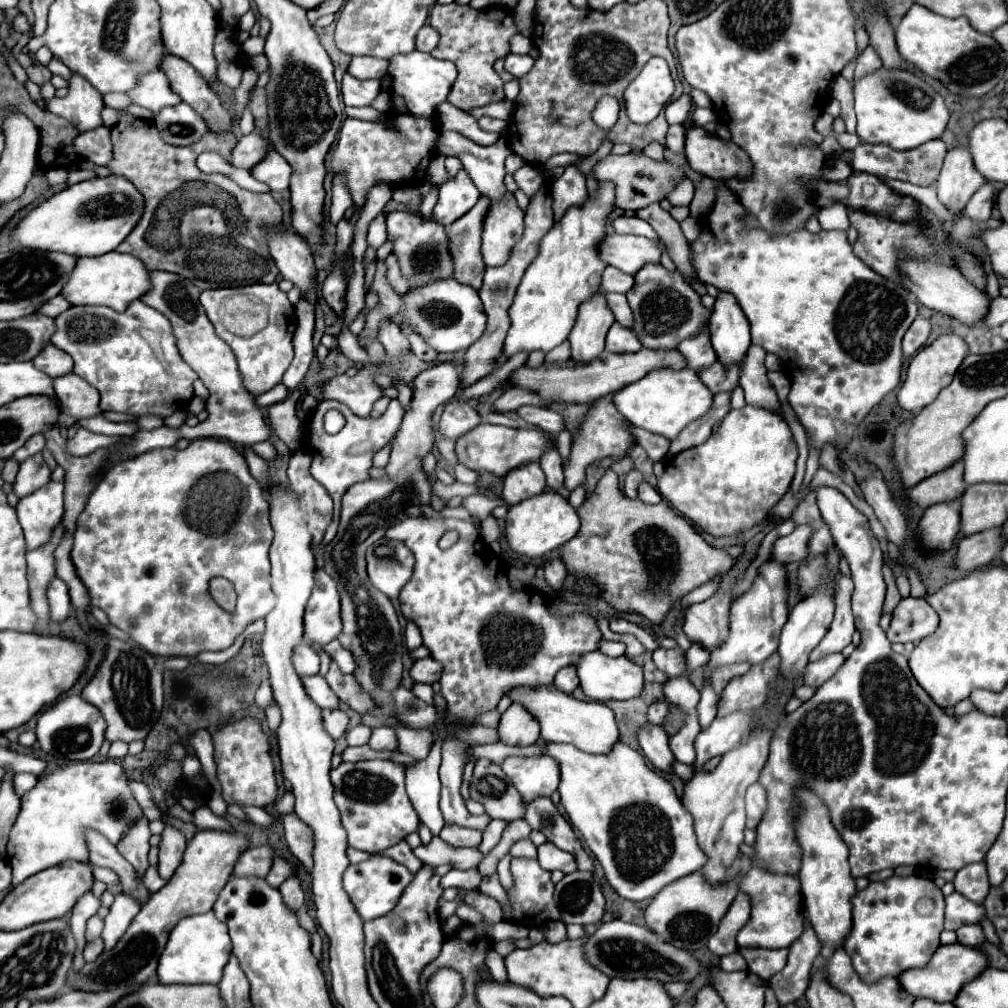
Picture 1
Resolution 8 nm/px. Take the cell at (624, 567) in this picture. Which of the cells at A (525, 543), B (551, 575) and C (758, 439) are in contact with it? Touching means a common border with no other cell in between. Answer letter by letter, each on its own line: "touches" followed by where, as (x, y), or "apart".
A: touches (576, 533)
B: touches (563, 563)
C: touches (680, 514)

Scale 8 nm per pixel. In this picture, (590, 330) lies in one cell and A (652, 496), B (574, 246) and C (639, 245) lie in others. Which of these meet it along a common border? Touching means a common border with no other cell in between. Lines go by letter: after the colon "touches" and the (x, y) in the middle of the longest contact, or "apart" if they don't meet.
A: apart
B: touches (578, 311)
C: apart

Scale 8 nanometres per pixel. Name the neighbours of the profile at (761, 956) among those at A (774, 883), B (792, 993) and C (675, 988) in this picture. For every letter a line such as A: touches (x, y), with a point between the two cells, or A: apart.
A: touches (764, 948)
B: touches (783, 968)
C: apart

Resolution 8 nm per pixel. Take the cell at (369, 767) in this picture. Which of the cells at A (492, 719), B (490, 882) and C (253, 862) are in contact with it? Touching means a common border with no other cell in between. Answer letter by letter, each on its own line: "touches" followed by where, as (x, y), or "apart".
A: apart
B: apart
C: apart

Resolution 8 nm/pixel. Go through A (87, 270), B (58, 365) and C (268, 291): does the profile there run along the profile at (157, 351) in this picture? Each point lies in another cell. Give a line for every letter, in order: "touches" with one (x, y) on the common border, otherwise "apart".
A: touches (108, 305)
B: touches (65, 353)
C: apart

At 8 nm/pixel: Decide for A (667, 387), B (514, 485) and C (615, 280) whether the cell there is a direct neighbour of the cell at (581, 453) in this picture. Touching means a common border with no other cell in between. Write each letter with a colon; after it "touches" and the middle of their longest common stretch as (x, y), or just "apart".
A: touches (617, 410)
B: apart
C: apart

